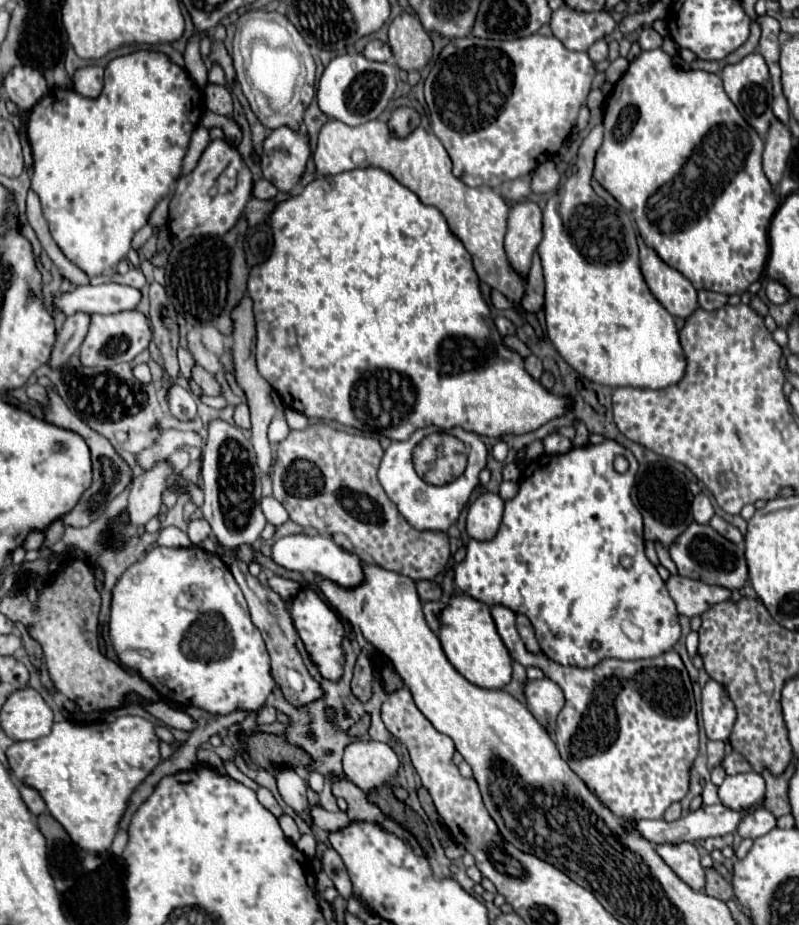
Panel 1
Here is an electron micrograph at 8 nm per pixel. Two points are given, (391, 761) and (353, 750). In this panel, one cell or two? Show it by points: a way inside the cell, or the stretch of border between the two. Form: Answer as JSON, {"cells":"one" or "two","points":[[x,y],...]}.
{"cells":"one","points":[[372,750]]}

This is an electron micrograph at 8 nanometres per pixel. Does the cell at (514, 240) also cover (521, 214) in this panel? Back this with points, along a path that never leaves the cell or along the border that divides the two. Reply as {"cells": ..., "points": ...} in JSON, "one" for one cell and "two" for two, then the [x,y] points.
{"cells":"one","points":[[517,227]]}

